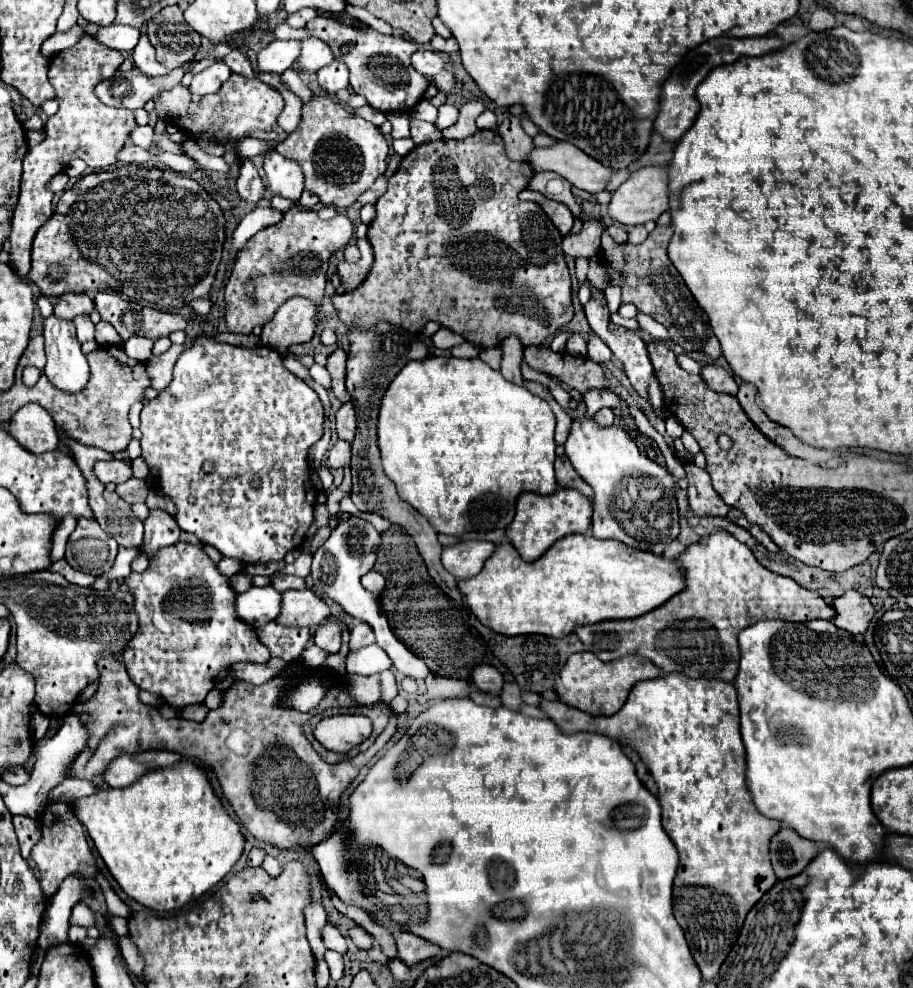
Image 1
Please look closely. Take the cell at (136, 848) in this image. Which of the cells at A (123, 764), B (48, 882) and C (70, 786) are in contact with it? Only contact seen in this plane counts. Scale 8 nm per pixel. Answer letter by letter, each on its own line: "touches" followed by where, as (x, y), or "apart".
A: touches (142, 775)
B: touches (77, 817)
C: touches (84, 797)

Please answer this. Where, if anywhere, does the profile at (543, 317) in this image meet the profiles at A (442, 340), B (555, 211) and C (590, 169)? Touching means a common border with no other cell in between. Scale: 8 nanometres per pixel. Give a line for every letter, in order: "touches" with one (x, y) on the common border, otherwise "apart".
A: touches (454, 332)
B: touches (542, 209)
C: touches (532, 165)

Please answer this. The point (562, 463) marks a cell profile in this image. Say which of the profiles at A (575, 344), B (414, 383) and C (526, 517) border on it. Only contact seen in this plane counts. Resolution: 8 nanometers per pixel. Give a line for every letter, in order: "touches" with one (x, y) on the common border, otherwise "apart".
A: apart
B: touches (554, 472)
C: touches (576, 489)

